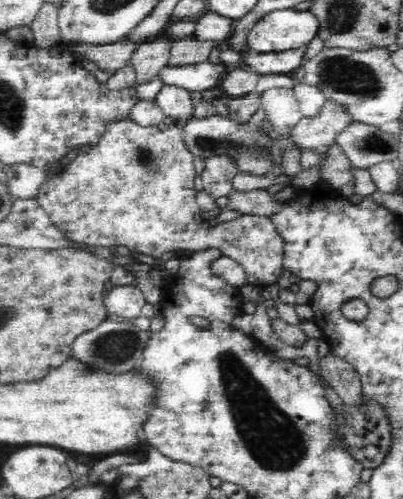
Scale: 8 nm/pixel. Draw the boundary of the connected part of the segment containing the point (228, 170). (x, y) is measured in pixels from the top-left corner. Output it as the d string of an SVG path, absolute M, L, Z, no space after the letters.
M212 156L206 159L206 168L201 173L203 190L214 200L233 189L234 178L239 174L236 165L228 161L228 157Z

